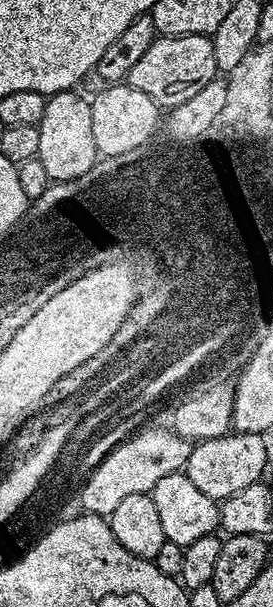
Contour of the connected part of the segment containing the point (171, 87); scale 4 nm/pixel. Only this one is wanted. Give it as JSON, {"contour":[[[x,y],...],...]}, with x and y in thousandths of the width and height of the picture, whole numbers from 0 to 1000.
{"contour":[[[597,58],[571,61],[527,94],[498,100],[484,120],[469,120],[458,135],[513,153],[542,153],[582,178],[619,180],[674,173],[700,160],[718,160],[747,140],[762,140],[802,122],[791,107],[791,81],[766,58]]]}

